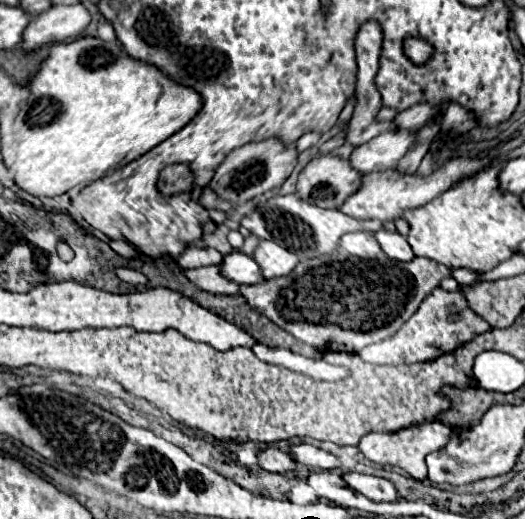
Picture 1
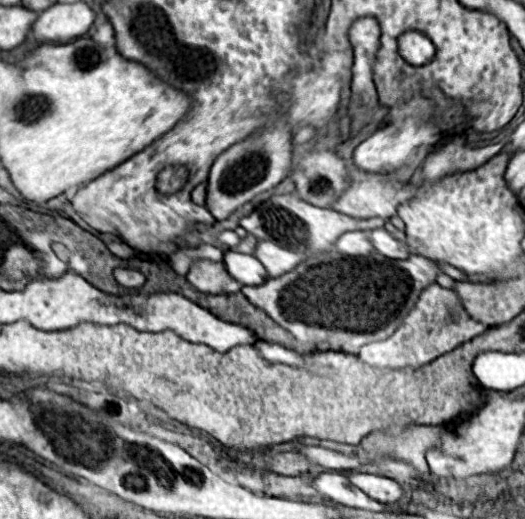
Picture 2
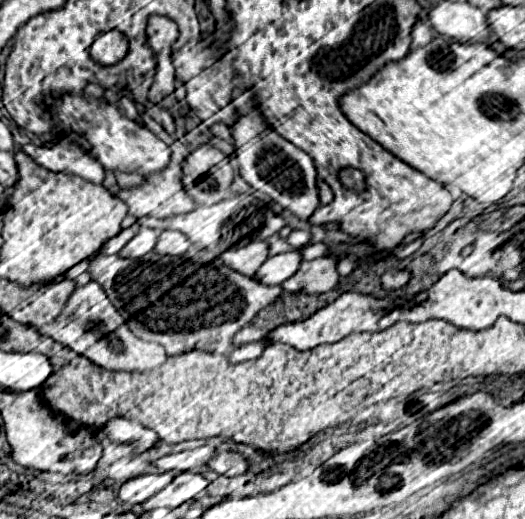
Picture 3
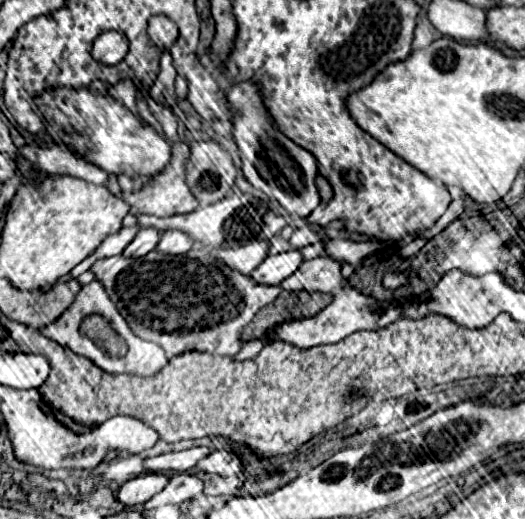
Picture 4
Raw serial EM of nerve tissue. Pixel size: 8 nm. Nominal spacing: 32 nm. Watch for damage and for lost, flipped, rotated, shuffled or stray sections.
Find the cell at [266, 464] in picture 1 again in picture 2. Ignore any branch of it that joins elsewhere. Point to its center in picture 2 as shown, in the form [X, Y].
[291, 464]

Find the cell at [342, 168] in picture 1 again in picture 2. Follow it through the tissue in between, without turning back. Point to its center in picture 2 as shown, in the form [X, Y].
[322, 176]

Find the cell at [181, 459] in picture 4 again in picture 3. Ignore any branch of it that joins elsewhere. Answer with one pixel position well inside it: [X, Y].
[185, 462]

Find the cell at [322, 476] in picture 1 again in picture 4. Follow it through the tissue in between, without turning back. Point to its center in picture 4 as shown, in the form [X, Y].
[183, 488]

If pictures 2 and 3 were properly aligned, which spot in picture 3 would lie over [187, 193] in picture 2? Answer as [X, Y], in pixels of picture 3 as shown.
[337, 193]

